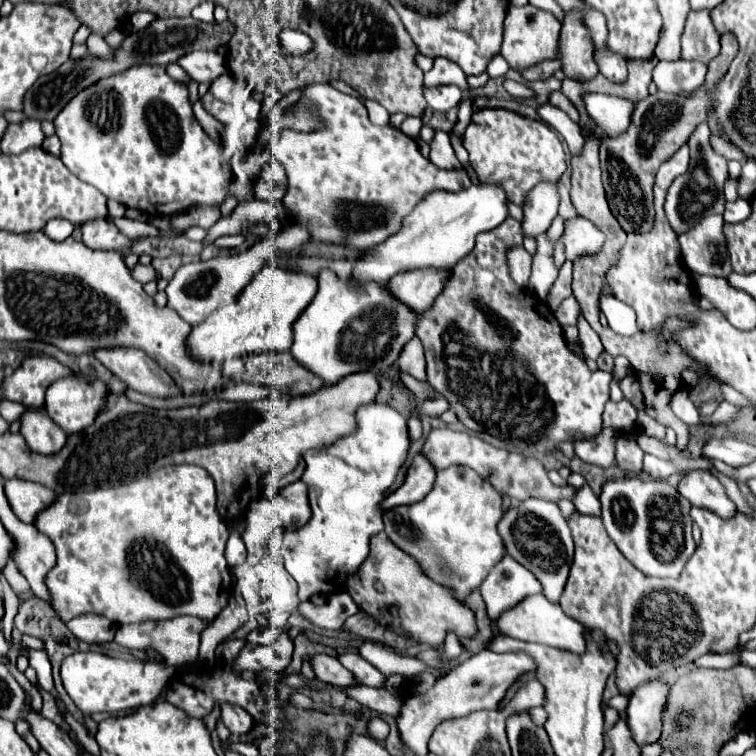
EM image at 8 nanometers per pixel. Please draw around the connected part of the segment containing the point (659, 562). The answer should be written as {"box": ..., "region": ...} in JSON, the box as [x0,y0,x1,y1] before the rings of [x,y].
{"box":[601,477,695,577],"region":[[[639,477],[609,479],[601,487],[601,519],[617,549],[641,573],[651,577],[679,577],[695,551],[691,537],[691,503],[663,481],[641,481]]]}

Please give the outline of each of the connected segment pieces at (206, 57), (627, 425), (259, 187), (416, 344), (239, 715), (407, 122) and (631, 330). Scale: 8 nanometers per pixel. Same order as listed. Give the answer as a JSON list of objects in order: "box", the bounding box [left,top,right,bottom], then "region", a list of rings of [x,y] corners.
[{"box":[177,51,227,83],"region":[[[191,51],[177,59],[177,65],[199,83],[213,83],[219,75],[227,71],[223,55],[215,51]]]},{"box":[603,399,637,433],"region":[[[623,399],[621,403],[607,401],[603,413],[603,427],[613,427],[619,433],[627,433],[635,425],[637,425],[637,411],[627,399]]]},{"box":[253,161,287,201],"region":[[[271,161],[269,167],[261,173],[259,181],[253,187],[257,199],[265,201],[281,201],[287,193],[287,175],[279,161]]]},{"box":[399,339,425,381],"region":[[[413,339],[403,347],[403,355],[399,357],[399,367],[403,373],[415,377],[417,381],[425,381],[425,355],[423,355],[423,345],[419,339]]]},{"box":[221,705,253,735],"region":[[[223,705],[221,719],[233,735],[247,735],[253,729],[251,715],[247,715],[247,711],[243,711],[241,707],[235,707],[235,705]]]},{"box":[400,117,422,137],"region":[[[407,117],[401,124],[400,130],[409,137],[416,137],[422,128],[422,119],[418,117]]]},{"box":[601,297,639,335],"region":[[[603,297],[601,309],[609,321],[609,327],[619,335],[635,335],[639,331],[635,311],[615,297]]]}]

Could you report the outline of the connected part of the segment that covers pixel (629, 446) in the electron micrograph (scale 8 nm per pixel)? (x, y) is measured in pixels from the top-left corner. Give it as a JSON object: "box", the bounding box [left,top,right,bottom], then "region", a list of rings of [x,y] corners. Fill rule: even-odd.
{"box":[617,437,643,473],"region":[[[619,437],[617,439],[617,465],[621,469],[641,473],[643,451],[639,449],[635,439],[627,439],[627,437]]]}

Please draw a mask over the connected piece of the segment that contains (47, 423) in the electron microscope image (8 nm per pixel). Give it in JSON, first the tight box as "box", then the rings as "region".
{"box":[21,409,65,455],"region":[[[29,409],[21,415],[21,435],[27,441],[27,447],[41,455],[53,455],[59,453],[65,445],[65,433],[57,426],[48,415],[45,409]]]}

